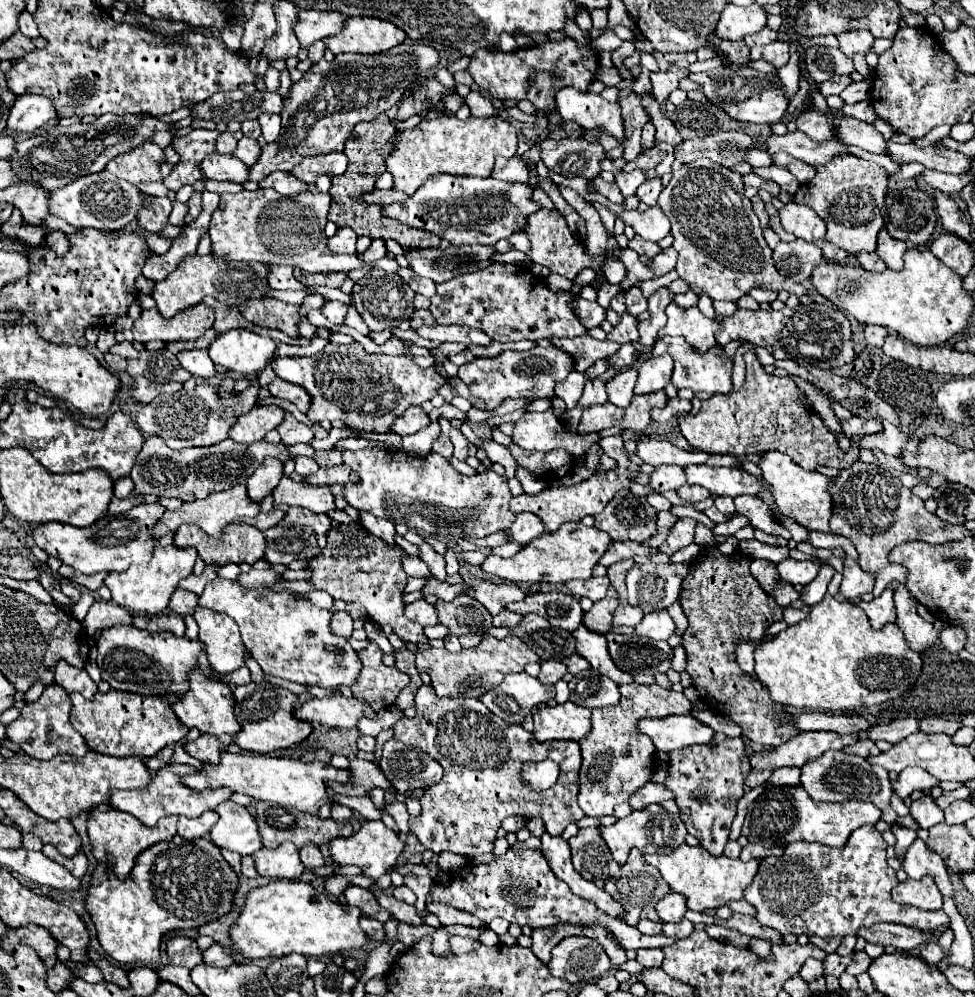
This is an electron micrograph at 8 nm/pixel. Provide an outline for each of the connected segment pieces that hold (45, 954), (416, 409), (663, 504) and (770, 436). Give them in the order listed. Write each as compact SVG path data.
M28 924L28 926L22 926L22 928L16 928L14 930L16 934L16 942L22 942L22 944L28 944L36 950L36 954L40 956L40 960L44 962L46 968L52 968L56 964L56 940L52 938L52 934L48 930L44 930L42 926L36 926L36 924Z
M412 406L408 408L400 418L396 418L390 426L390 432L394 434L400 434L400 436L406 436L406 434L414 434L422 428L426 428L430 424L430 418L428 414L420 408L420 406Z
M650 494L646 500L648 500L648 504L650 504L656 512L660 512L660 510L670 510L670 506L672 506L662 494Z
M752 350L744 352L744 362L748 372L742 390L716 394L702 402L698 414L686 414L682 420L678 418L680 430L690 446L708 454L732 454L738 458L744 458L746 454L776 450L788 454L798 466L806 470L816 470L816 466L842 470L860 456L860 446L856 438L850 438L852 446L844 452L838 446L836 434L826 428L820 414L798 402L802 392L788 376L778 378L766 374Z

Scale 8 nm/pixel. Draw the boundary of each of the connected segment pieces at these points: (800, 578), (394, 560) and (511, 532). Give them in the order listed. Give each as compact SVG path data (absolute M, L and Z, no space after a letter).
M786 558L782 562L776 564L776 570L780 574L780 578L784 582L790 582L790 584L808 584L816 578L818 570L820 570L820 564L816 560L794 560L794 558Z
M362 522L340 524L328 532L326 548L316 556L310 558L306 568L312 570L308 582L316 590L328 592L332 598L340 598L344 602L360 602L368 610L368 618L376 624L392 626L394 634L402 640L412 644L426 644L428 638L422 634L422 626L412 622L404 616L404 586L406 586L406 572L402 568L406 552L400 546L386 546L380 542L372 532L364 530Z
M524 512L524 514L518 514L514 524L506 528L506 538L510 542L518 542L518 544L524 544L524 542L530 542L532 538L540 536L544 532L544 526L540 522L540 518Z

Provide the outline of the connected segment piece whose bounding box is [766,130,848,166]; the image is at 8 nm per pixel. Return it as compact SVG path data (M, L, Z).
M788 132L784 136L770 136L766 140L766 152L776 154L776 152L786 152L810 166L822 166L832 160L836 154L848 154L846 144L840 140L826 140L826 142L816 142L808 138L804 132Z

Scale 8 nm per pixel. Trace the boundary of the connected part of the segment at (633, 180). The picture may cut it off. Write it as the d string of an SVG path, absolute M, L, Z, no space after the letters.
M632 170L632 172L616 172L614 174L614 184L620 188L622 196L628 198L636 194L636 188L644 182L644 172L642 170Z

